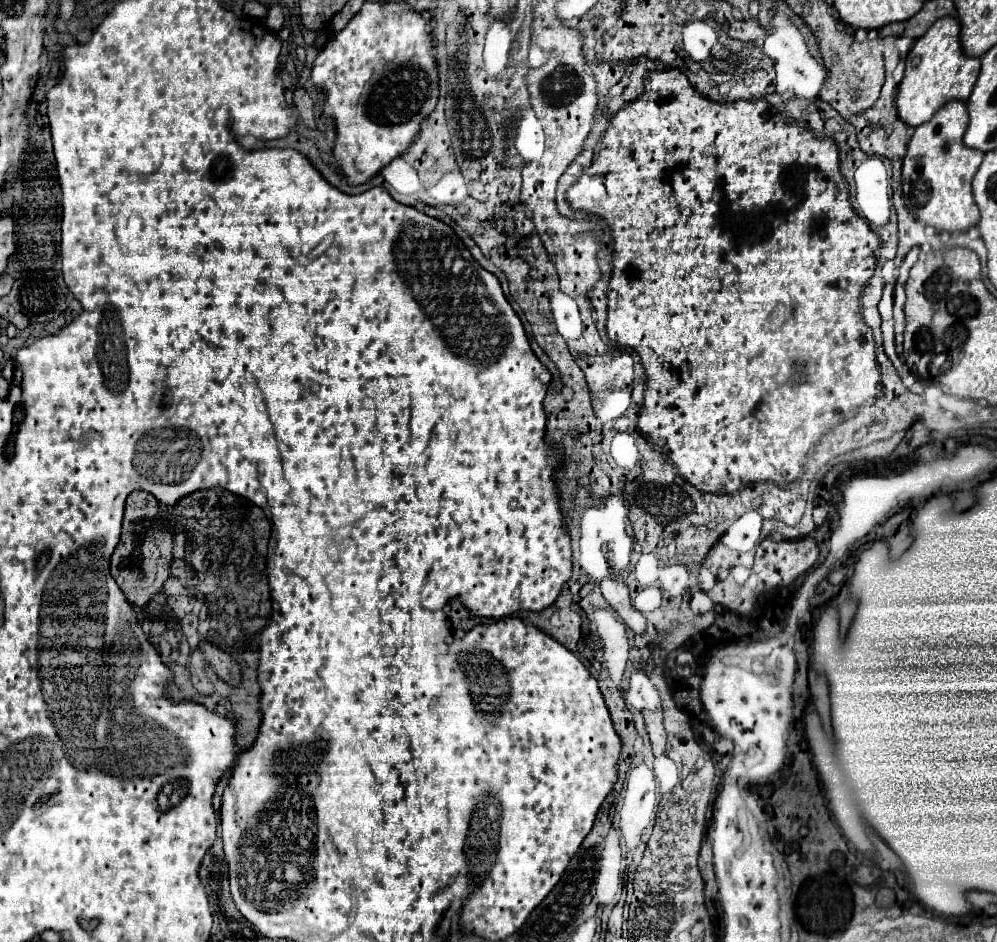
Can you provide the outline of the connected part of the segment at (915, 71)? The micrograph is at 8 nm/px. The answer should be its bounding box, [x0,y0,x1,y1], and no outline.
[896,16,980,126]

